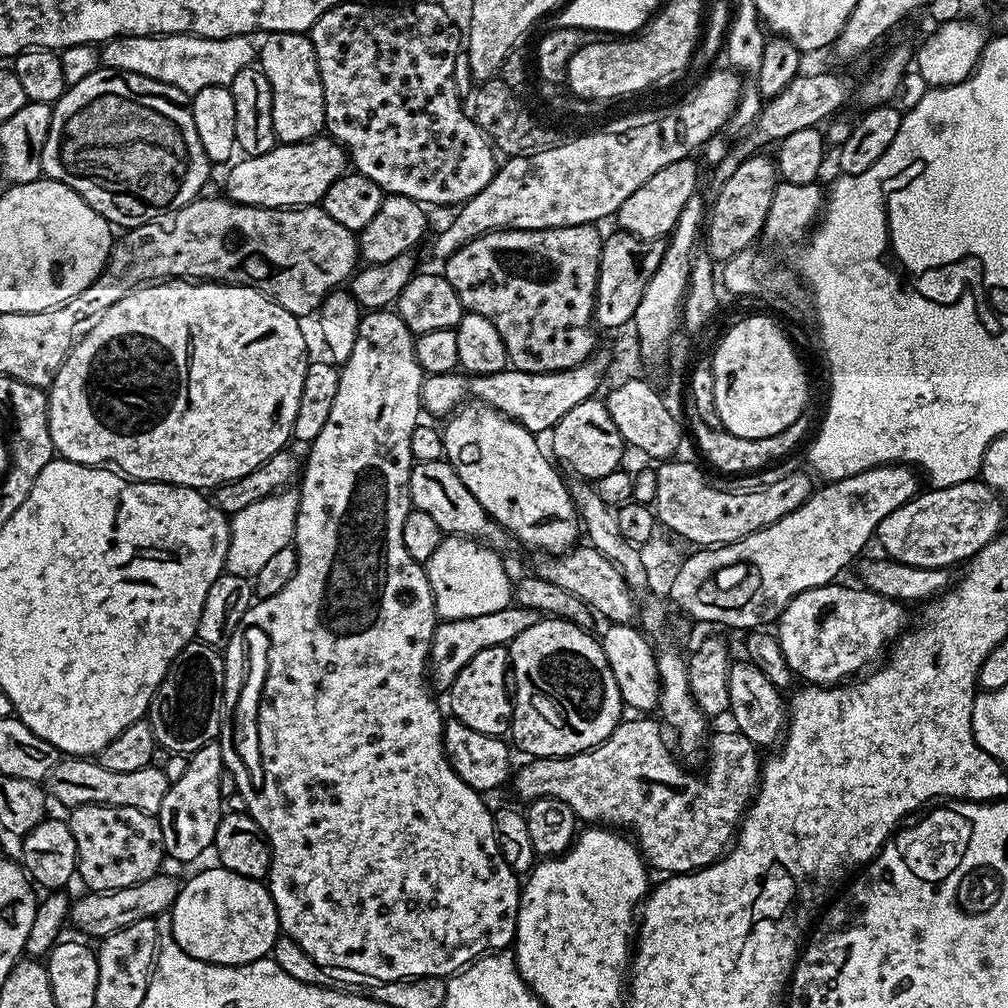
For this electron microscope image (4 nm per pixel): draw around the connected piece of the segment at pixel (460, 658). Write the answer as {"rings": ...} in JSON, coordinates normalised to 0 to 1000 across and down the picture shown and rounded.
{"rings":[[[505,601],[494,605],[490,609],[478,609],[470,613],[458,613],[457,615],[442,615],[433,620],[433,627],[429,631],[429,643],[425,646],[427,656],[427,675],[434,684],[443,685],[447,683],[450,673],[474,649],[474,645],[482,645],[486,641],[495,639],[504,641],[518,625],[526,625],[538,614],[537,608],[518,603]]]}

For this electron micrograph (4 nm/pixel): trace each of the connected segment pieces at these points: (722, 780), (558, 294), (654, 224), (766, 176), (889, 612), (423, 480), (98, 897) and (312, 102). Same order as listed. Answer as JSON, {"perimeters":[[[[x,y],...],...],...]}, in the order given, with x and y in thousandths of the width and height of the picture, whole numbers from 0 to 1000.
{"perimeters":[[[[631,712],[635,714],[616,713],[611,723],[605,728],[605,732],[601,732],[593,740],[589,740],[580,746],[574,746],[568,750],[554,750],[551,752],[532,752],[527,755],[525,762],[520,762],[511,767],[510,778],[512,774],[512,786],[520,793],[520,796],[527,796],[545,790],[551,794],[562,796],[562,800],[565,800],[567,807],[579,815],[594,815],[599,819],[610,819],[615,823],[622,823],[629,830],[630,836],[633,838],[640,854],[648,862],[659,865],[655,867],[674,867],[676,865],[691,865],[694,861],[704,859],[708,854],[713,853],[719,845],[722,844],[724,838],[729,834],[730,827],[734,819],[735,813],[738,812],[739,806],[742,804],[743,798],[746,796],[747,790],[750,789],[754,780],[754,763],[756,761],[756,750],[752,745],[748,736],[744,736],[744,732],[740,732],[740,728],[723,724],[723,726],[714,726],[710,731],[703,733],[700,738],[700,747],[702,746],[702,774],[697,774],[694,770],[689,770],[687,766],[682,766],[678,762],[676,755],[669,749],[668,743],[665,741],[664,735],[661,733],[661,726],[658,721],[650,713],[647,712]]],[[[585,221],[570,222],[561,226],[539,226],[538,228],[502,226],[491,230],[479,230],[478,233],[471,234],[465,242],[459,242],[449,254],[439,259],[438,272],[446,280],[446,284],[450,284],[450,292],[454,292],[460,309],[478,312],[478,315],[486,315],[490,327],[494,327],[494,331],[498,331],[498,339],[502,343],[504,360],[507,364],[519,369],[561,369],[583,356],[592,344],[591,333],[587,330],[587,325],[591,309],[591,281],[595,271],[595,249],[599,240],[597,230],[594,230],[591,226],[594,225],[590,221]]],[[[689,158],[674,159],[665,161],[665,165],[657,165],[653,173],[649,173],[617,204],[609,211],[609,218],[612,218],[614,225],[620,230],[636,234],[639,238],[653,238],[662,235],[666,231],[677,206],[687,194],[691,193],[690,182],[694,179],[694,171],[690,168]]],[[[747,153],[735,158],[732,169],[724,173],[722,179],[713,186],[714,195],[710,203],[705,203],[700,216],[700,232],[702,228],[701,253],[707,259],[721,260],[743,249],[750,237],[755,237],[760,220],[760,212],[764,208],[764,200],[768,196],[768,188],[772,182],[770,160],[762,153]]],[[[826,577],[792,589],[778,602],[768,619],[768,630],[784,665],[806,681],[829,681],[856,668],[882,646],[883,640],[893,634],[899,623],[897,618],[901,611],[894,596],[884,595],[856,581],[840,583],[833,578]]],[[[443,455],[410,459],[405,479],[405,494],[409,504],[427,510],[427,514],[435,518],[438,529],[444,532],[463,532],[469,536],[483,538],[493,546],[500,546],[506,539],[504,527],[482,510],[474,494],[470,494],[470,490],[462,486],[458,474],[454,474],[452,463],[444,459]]],[[[156,867],[145,871],[145,875],[137,875],[133,879],[125,879],[121,883],[112,885],[87,885],[80,893],[70,894],[69,917],[79,925],[87,929],[102,931],[113,927],[119,921],[129,919],[138,913],[149,913],[159,911],[166,906],[175,894],[175,888],[180,883],[181,877],[171,869]]],[[[267,32],[261,40],[262,45],[257,45],[256,48],[256,66],[268,81],[268,93],[272,105],[272,133],[275,140],[280,143],[295,143],[301,139],[313,138],[322,130],[321,94],[309,39],[301,32]]]]}

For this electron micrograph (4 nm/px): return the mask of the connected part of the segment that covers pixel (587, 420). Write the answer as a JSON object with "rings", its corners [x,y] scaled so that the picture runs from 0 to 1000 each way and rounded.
{"rings":[[[588,395],[573,399],[573,403],[569,403],[569,407],[562,411],[562,415],[558,415],[549,423],[546,436],[549,448],[547,451],[557,461],[560,459],[568,468],[568,473],[576,476],[590,478],[618,461],[615,459],[619,456],[621,438],[613,429],[613,423],[609,421],[609,415],[605,413],[605,407],[598,396]]]}

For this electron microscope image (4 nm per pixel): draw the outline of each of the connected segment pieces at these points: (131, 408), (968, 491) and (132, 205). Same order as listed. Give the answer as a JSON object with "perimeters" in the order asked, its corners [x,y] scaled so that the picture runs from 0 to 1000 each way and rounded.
{"perimeters":[[[[186,276],[148,280],[127,290],[125,296],[113,300],[109,308],[94,314],[90,324],[72,341],[65,359],[62,359],[47,386],[52,443],[57,453],[74,460],[114,462],[124,473],[136,478],[149,476],[152,480],[176,480],[179,484],[210,486],[240,474],[240,470],[248,470],[248,466],[260,462],[285,441],[282,440],[285,437],[291,436],[292,414],[296,411],[296,395],[300,395],[300,379],[306,362],[295,314],[269,294],[263,294],[257,286],[249,282],[195,280]]],[[[972,474],[938,484],[922,483],[903,498],[891,502],[891,506],[879,510],[879,514],[875,514],[875,518],[869,524],[867,536],[868,539],[873,539],[873,544],[877,547],[874,549],[880,555],[890,556],[899,562],[943,564],[944,560],[955,561],[963,556],[970,550],[970,546],[977,544],[985,534],[992,531],[997,523],[996,500],[997,497]]],[[[99,65],[85,73],[81,81],[64,86],[60,98],[52,104],[50,129],[46,133],[46,145],[42,145],[41,172],[47,178],[72,187],[116,227],[136,226],[195,197],[199,193],[198,186],[206,179],[206,167],[206,154],[200,149],[196,129],[192,129],[188,92],[165,81]]]]}

